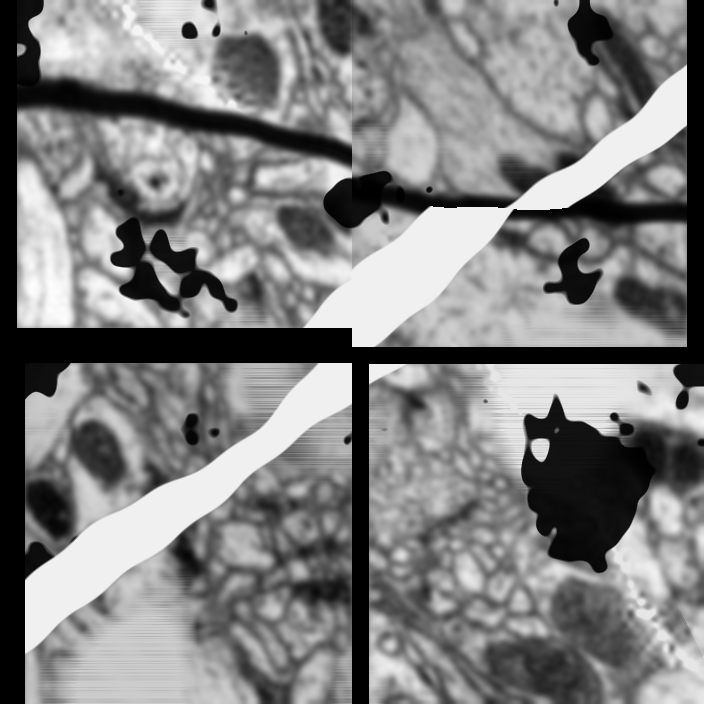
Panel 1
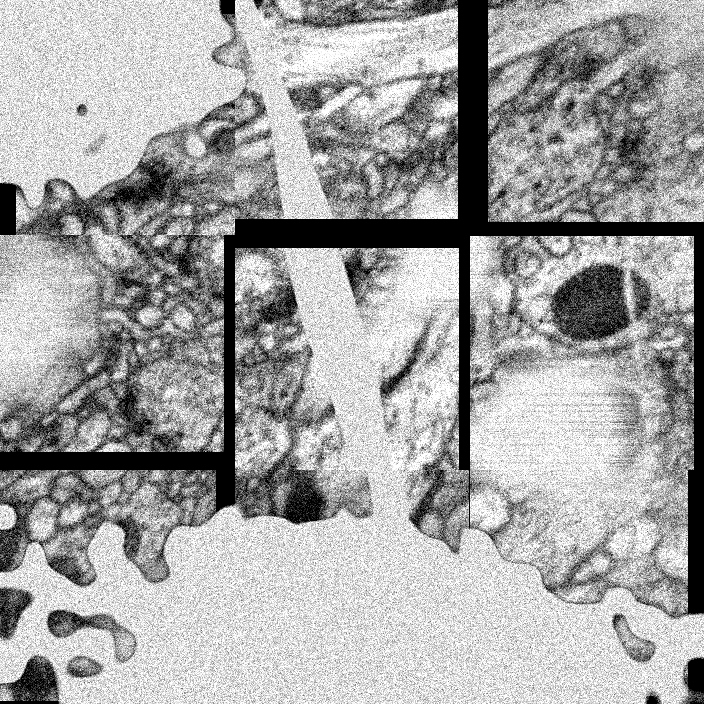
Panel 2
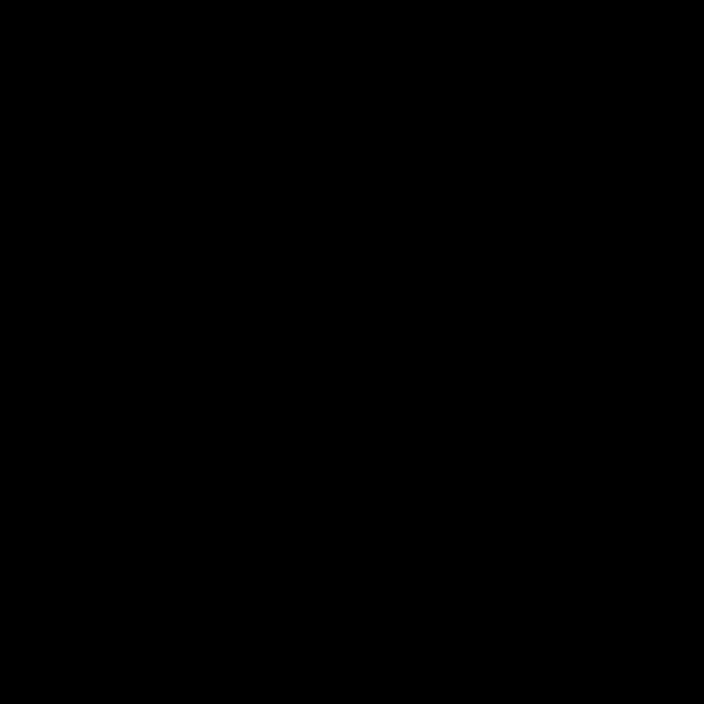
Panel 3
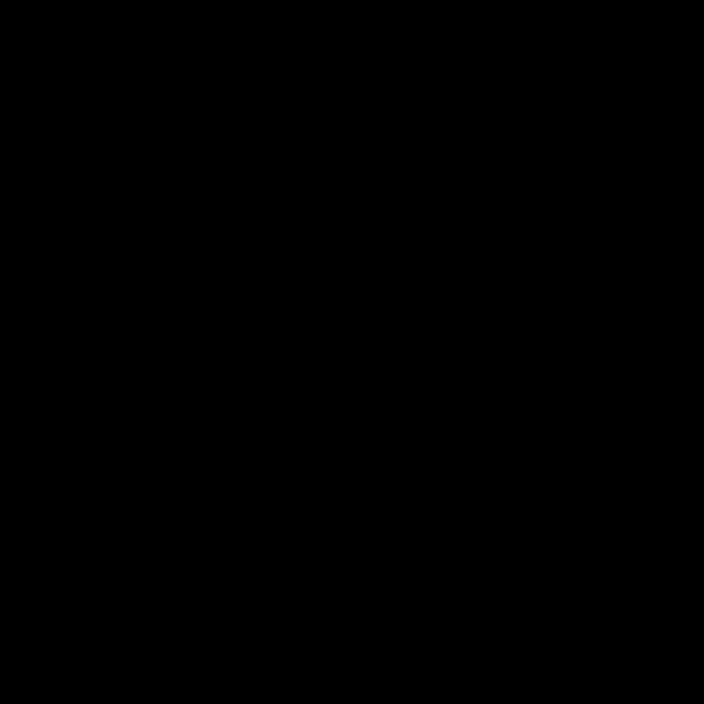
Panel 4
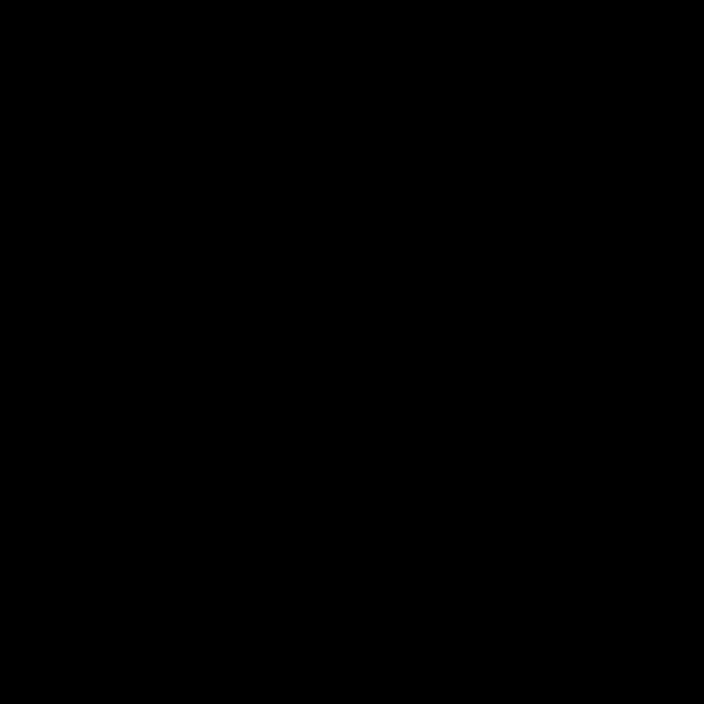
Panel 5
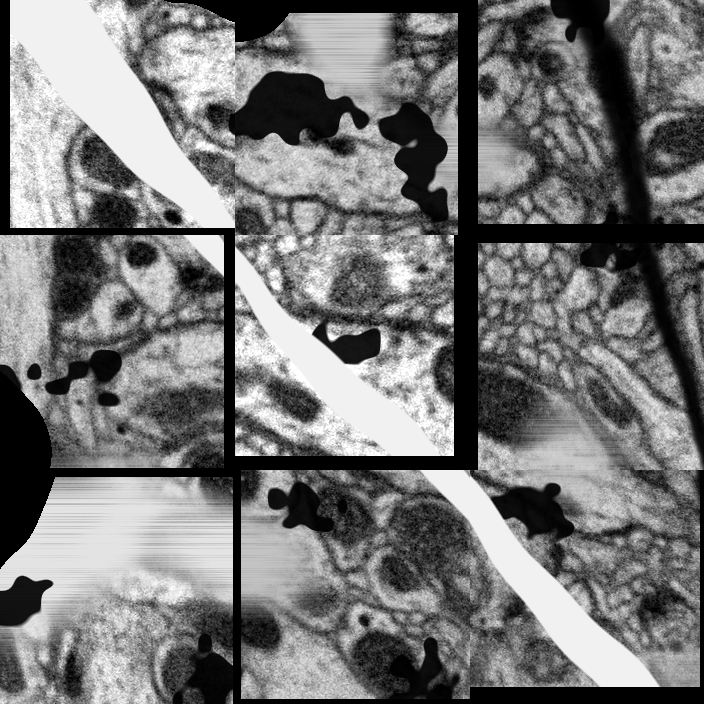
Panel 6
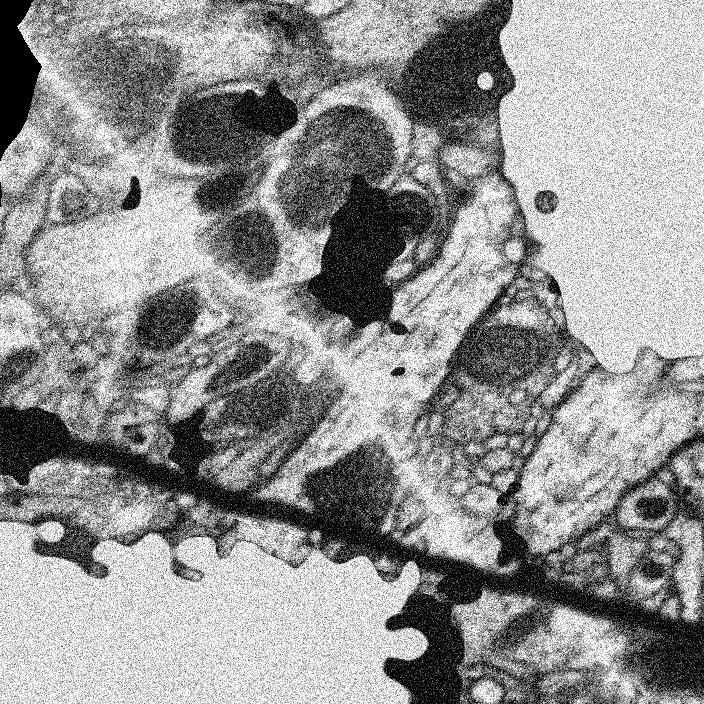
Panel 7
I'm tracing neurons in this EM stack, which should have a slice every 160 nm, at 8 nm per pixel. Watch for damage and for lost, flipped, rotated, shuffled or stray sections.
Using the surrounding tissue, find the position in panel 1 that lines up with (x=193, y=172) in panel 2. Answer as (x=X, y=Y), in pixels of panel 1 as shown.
(x=125, y=473)

